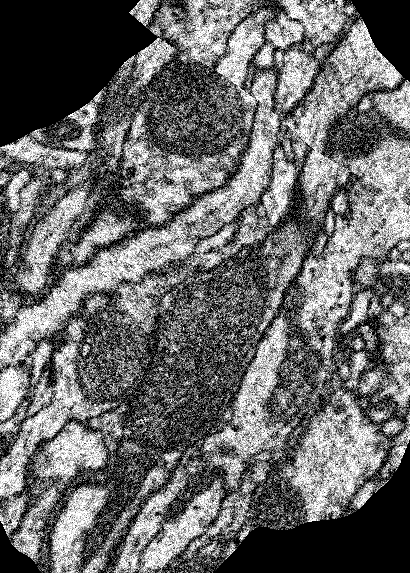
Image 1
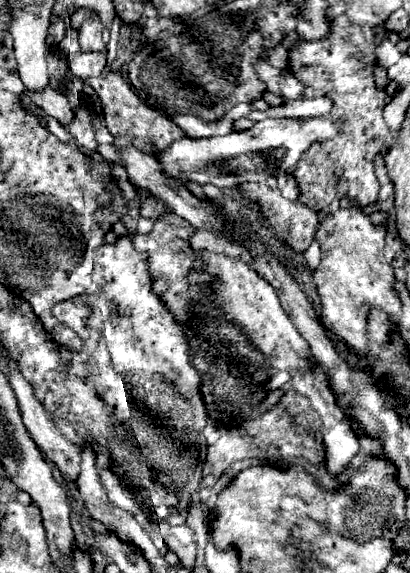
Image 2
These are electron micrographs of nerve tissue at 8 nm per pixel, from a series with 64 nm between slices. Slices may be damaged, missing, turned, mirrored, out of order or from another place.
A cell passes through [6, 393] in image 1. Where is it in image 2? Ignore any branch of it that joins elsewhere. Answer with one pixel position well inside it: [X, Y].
[128, 557]

